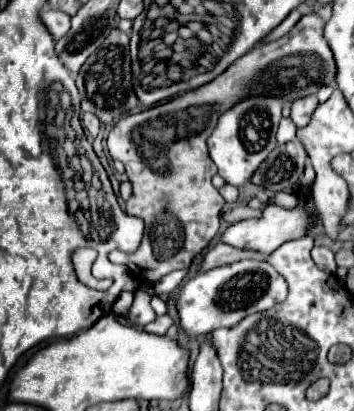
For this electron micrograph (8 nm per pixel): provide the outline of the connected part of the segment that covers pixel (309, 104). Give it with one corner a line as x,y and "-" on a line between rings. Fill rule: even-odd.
304,96
300,100
294,100
290,104
290,110
292,110
290,118
294,120
294,124
298,128
302,128
302,126
306,126
310,122
310,116
314,114
316,106
318,106
318,98
316,96

